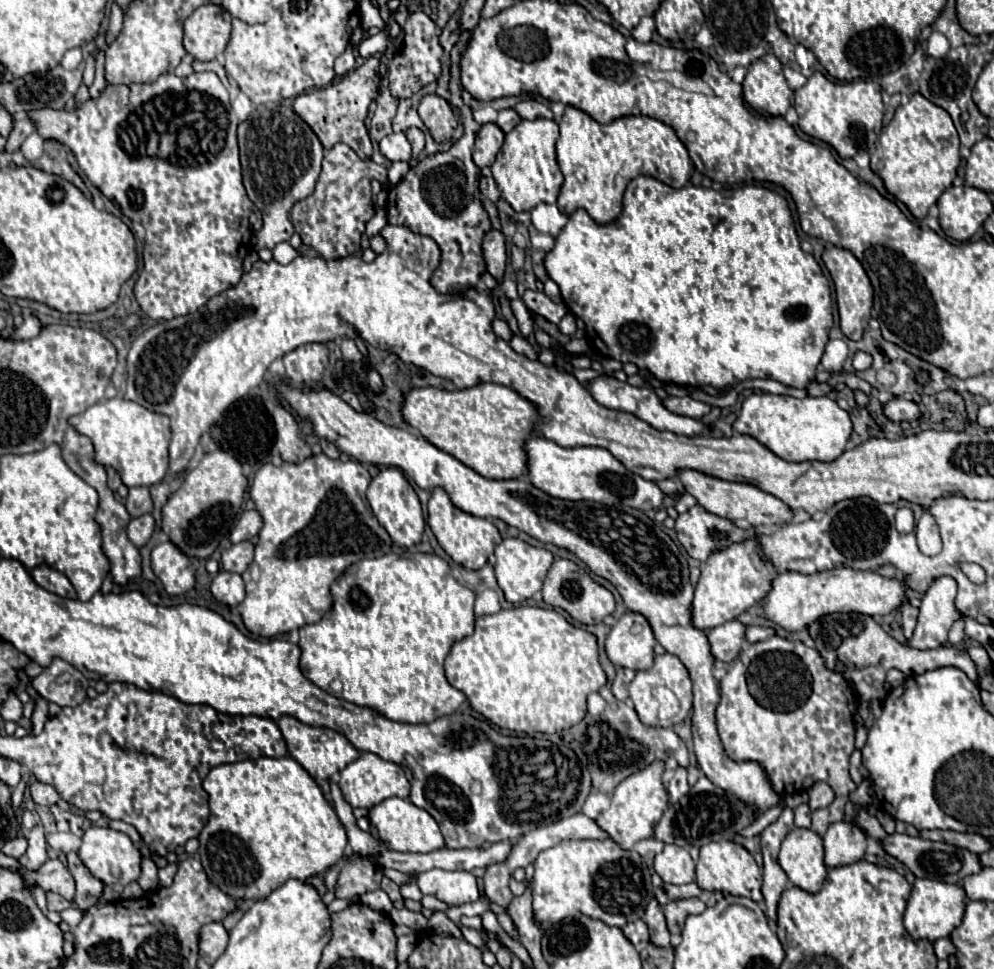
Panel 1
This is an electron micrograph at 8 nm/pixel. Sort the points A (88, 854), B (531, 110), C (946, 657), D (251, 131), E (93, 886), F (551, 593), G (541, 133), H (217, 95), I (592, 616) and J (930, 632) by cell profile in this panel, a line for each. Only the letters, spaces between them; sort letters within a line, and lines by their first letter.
A
B
C
D
E
F I
G
H
J

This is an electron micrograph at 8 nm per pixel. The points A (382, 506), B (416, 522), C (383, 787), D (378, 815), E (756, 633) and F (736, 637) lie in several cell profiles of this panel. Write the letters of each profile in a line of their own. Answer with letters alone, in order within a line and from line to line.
A B
C
D
E
F

